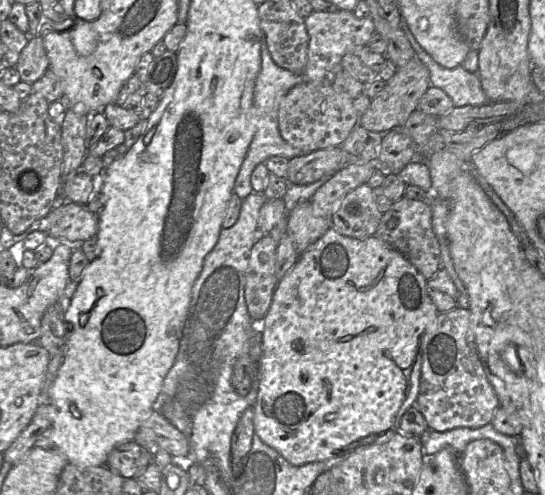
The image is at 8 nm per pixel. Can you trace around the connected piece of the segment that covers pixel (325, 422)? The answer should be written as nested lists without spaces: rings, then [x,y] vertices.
[[[332,226],[316,242],[301,253],[294,266],[279,280],[272,304],[257,325],[262,333],[262,355],[259,360],[259,393],[255,403],[255,433],[276,449],[293,465],[324,461],[372,443],[384,443],[400,431],[403,414],[416,405],[420,390],[422,355],[426,335],[435,324],[438,311],[426,289],[427,279],[395,248],[387,242],[370,236],[357,239],[338,233]]]

